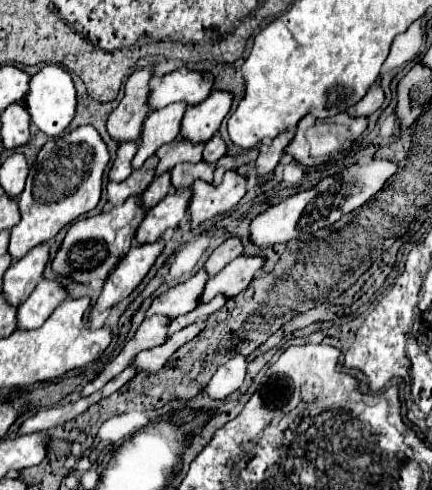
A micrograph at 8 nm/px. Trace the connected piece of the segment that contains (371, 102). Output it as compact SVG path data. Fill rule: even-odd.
M381 87L369 89L367 95L365 95L359 103L355 103L351 109L347 109L347 113L349 113L351 117L369 117L371 113L375 113L375 111L381 107L383 99L385 99L385 97L383 97Z

